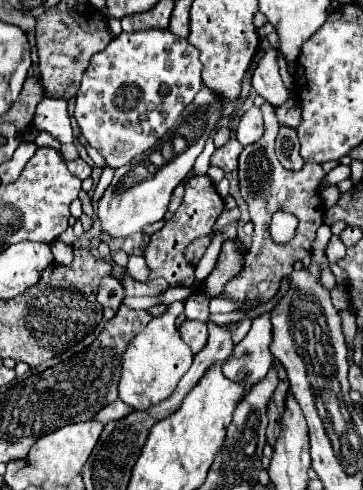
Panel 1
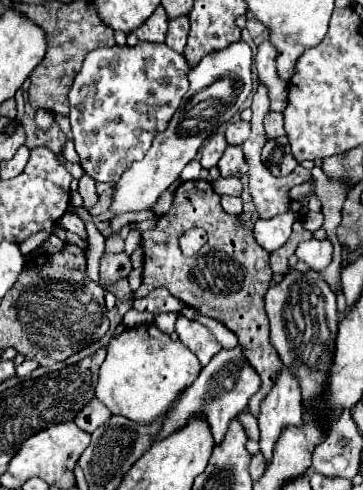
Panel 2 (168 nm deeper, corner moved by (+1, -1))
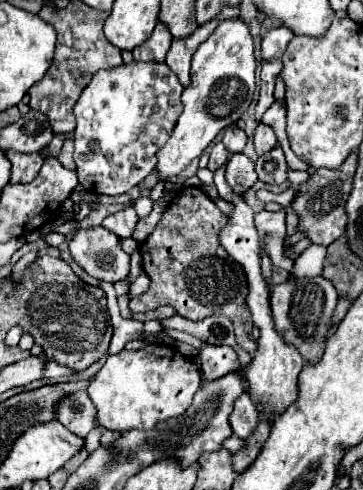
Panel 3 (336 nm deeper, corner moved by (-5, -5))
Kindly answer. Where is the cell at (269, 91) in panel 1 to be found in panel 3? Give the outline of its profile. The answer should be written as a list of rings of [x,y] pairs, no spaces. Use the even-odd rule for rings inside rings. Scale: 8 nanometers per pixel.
[[[278,26],[274,30],[270,30],[264,38],[262,38],[262,58],[264,60],[280,60],[288,42],[292,40],[292,32],[286,30],[284,26]]]

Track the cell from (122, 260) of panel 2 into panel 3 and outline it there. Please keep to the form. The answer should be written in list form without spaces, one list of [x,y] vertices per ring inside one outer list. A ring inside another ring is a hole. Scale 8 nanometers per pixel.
[[[102,226],[78,230],[70,242],[74,260],[96,280],[118,282],[128,276],[130,256],[120,248],[118,236]]]

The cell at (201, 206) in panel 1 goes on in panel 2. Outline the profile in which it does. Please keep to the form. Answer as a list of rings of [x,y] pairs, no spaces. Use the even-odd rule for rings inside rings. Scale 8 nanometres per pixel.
[[[190,180],[178,186],[170,210],[158,220],[156,228],[142,232],[144,274],[142,286],[134,292],[134,298],[144,298],[154,288],[166,288],[174,298],[194,308],[198,314],[210,316],[230,328],[238,336],[250,366],[262,380],[262,386],[248,402],[250,412],[258,416],[258,406],[270,392],[270,386],[274,386],[274,374],[282,368],[282,360],[268,340],[264,312],[264,294],[270,288],[272,270],[268,266],[268,252],[256,244],[252,230],[246,228],[238,216],[226,214],[218,202],[220,196],[204,180]],[[192,226],[200,226],[208,232],[208,244],[196,256],[186,258],[178,250],[178,238],[182,230]]]

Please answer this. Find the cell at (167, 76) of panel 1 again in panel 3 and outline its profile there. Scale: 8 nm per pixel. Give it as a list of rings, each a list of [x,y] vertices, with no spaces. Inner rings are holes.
[[[132,62],[112,70],[98,70],[74,104],[78,122],[74,130],[74,162],[80,184],[94,194],[118,196],[144,180],[156,168],[156,152],[168,142],[170,132],[176,126],[182,90],[184,86],[180,86],[180,80],[168,70],[166,62]]]

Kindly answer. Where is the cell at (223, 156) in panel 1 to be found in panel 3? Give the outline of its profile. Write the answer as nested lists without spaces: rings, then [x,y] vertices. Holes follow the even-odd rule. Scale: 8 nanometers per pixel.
[[[232,154],[226,164],[226,182],[230,188],[238,192],[246,192],[252,188],[252,184],[258,180],[254,164],[246,154]]]

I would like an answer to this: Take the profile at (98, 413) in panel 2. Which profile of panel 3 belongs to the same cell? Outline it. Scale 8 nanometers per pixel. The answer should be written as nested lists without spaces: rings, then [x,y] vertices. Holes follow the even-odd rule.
[[[84,390],[72,392],[58,404],[56,410],[58,422],[62,422],[70,432],[80,438],[86,438],[98,426],[96,406],[92,406],[88,394]]]

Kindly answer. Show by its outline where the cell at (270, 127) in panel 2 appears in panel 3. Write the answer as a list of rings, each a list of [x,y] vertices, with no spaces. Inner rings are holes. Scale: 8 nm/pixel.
[[[260,124],[254,132],[254,146],[256,146],[256,154],[262,156],[268,150],[272,150],[278,144],[278,138],[274,134],[274,130],[268,124]]]

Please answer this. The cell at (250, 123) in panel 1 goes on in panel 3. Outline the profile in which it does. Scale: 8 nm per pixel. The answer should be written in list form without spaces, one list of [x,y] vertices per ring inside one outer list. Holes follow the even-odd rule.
[[[228,128],[228,130],[224,132],[224,138],[222,138],[222,144],[228,146],[228,152],[230,152],[230,154],[242,152],[244,146],[246,146],[246,142],[248,142],[248,136],[246,136],[246,132],[240,130],[240,128]]]

